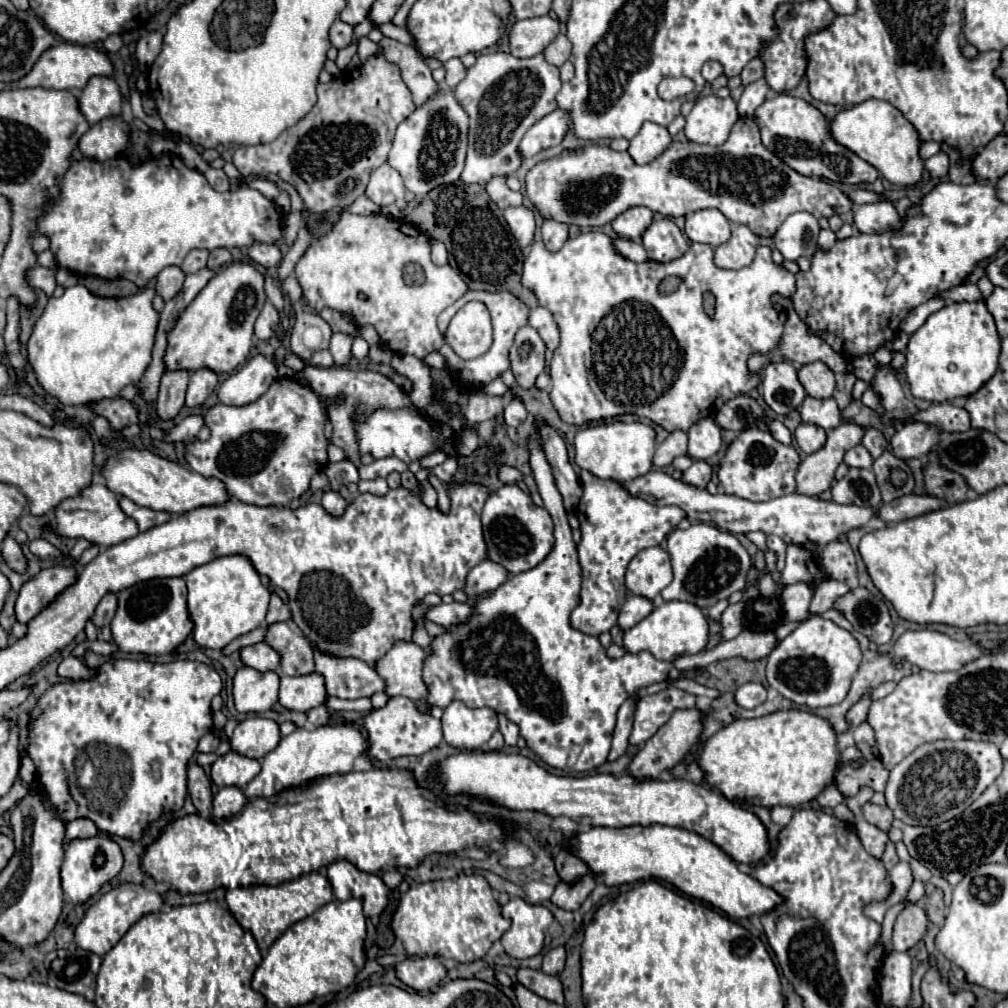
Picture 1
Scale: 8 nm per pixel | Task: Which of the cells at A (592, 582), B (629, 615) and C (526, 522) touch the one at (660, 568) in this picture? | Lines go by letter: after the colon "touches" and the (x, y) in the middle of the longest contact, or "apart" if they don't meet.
A: touches (630, 562)
B: touches (639, 595)
C: apart

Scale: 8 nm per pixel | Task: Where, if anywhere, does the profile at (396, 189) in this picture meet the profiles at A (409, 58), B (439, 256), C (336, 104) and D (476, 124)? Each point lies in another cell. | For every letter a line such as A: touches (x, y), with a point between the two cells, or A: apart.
A: apart
B: apart
C: touches (370, 174)
D: apart

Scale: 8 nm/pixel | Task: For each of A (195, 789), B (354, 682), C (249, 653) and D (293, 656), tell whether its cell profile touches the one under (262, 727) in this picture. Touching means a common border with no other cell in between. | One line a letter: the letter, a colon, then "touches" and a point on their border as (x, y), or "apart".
A: apart
B: apart
C: apart
D: apart

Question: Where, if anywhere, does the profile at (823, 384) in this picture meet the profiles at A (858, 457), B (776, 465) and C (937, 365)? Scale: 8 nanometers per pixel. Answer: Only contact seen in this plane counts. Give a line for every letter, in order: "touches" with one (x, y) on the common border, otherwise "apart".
A: apart
B: apart
C: apart

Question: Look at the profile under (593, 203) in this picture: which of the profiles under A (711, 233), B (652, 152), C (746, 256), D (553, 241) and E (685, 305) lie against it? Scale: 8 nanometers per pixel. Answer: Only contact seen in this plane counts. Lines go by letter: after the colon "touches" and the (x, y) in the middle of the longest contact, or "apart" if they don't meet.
A: touches (713, 208)
B: touches (649, 161)
C: touches (749, 228)
D: touches (557, 221)
E: touches (590, 228)

